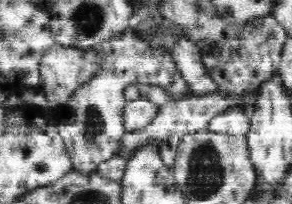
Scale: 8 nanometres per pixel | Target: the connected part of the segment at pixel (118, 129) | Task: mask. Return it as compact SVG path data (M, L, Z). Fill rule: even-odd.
M131 28L123 38L102 43L97 48L111 51L108 66L104 68L102 75L96 76L90 84L75 92L70 102L63 105L66 116L56 120L67 151L71 153L73 170L82 174L98 170L100 163L112 158L123 148L123 138L127 134L123 117L126 103L122 95L123 88L132 85L134 81L158 85L166 91L168 103L182 103L199 96L192 92L192 82L180 71L171 49L152 46L148 41L136 39Z

